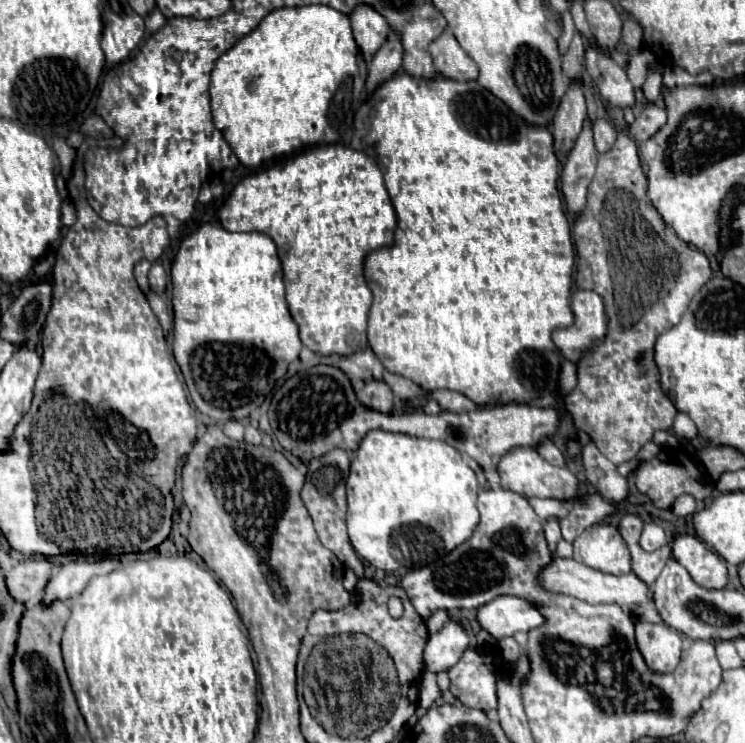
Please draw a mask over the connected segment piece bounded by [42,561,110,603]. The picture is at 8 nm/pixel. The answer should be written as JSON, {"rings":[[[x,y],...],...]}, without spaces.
{"rings":[[[72,561],[72,563],[66,563],[48,581],[46,595],[44,595],[42,601],[52,603],[56,599],[64,601],[64,599],[76,597],[76,595],[80,595],[84,591],[90,577],[102,575],[102,573],[108,573],[108,571],[110,571],[110,567],[104,561],[98,561],[98,563]]]}

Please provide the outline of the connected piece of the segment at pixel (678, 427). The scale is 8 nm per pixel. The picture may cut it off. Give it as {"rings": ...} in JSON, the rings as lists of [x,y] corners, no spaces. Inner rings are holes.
{"rings":[[[686,413],[676,415],[672,431],[674,431],[676,437],[684,437],[684,439],[694,439],[696,437],[696,425],[692,423],[692,419]]]}

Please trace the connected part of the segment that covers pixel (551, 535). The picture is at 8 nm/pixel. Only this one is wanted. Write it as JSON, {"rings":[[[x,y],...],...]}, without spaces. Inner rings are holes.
{"rings":[[[550,519],[550,521],[544,525],[544,533],[546,533],[548,549],[550,549],[550,553],[554,555],[554,549],[556,549],[556,545],[558,545],[558,541],[562,539],[562,535],[560,535],[560,527],[558,527],[558,521],[556,521],[556,519]]]}

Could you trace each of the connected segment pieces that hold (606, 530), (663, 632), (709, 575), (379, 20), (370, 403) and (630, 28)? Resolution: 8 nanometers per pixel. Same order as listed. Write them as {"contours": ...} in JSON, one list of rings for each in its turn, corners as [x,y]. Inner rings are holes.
{"contours":[[[[592,525],[576,537],[574,559],[602,573],[630,573],[630,551],[618,529],[610,525]]],[[[638,623],[636,625],[636,643],[652,671],[670,673],[680,663],[682,639],[680,635],[664,623]]],[[[680,535],[672,545],[672,555],[698,585],[708,589],[726,587],[728,569],[724,559],[708,549],[696,535]]],[[[358,5],[350,13],[350,23],[352,23],[354,39],[368,63],[374,57],[374,53],[382,47],[382,43],[386,41],[390,33],[390,25],[370,5]]],[[[372,381],[364,385],[362,391],[358,391],[358,399],[362,405],[380,413],[390,413],[394,407],[394,395],[384,381]]],[[[634,19],[624,21],[622,43],[628,45],[628,47],[632,47],[632,49],[640,49],[640,45],[642,45],[642,27]]]]}

